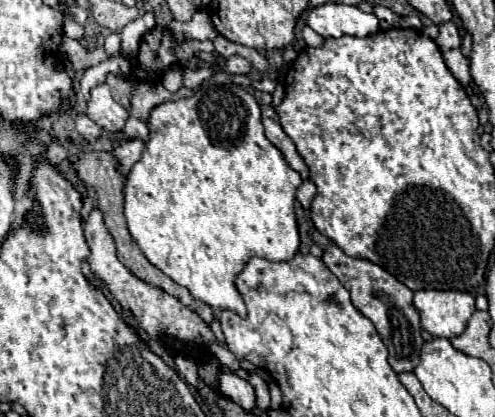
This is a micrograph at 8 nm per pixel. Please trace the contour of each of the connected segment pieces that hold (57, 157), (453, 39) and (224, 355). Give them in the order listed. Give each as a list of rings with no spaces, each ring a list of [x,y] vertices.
[[[53,140],[49,146],[47,146],[47,160],[51,162],[51,164],[59,164],[61,160],[65,160],[67,156],[69,156],[69,150],[67,150],[67,146],[61,142],[61,140]]]
[[[447,22],[447,24],[441,24],[439,26],[439,38],[435,40],[437,46],[445,52],[445,50],[453,50],[453,48],[461,48],[461,36],[459,36],[459,30],[453,22]]]
[[[215,346],[213,348],[213,356],[221,362],[221,366],[227,366],[229,370],[237,370],[239,368],[239,362],[237,358],[227,350],[227,348],[221,348],[221,346]]]

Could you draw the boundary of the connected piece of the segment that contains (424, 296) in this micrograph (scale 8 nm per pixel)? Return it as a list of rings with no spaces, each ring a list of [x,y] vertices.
[[[419,290],[413,304],[421,316],[421,326],[441,338],[459,336],[475,312],[475,296],[461,290]]]

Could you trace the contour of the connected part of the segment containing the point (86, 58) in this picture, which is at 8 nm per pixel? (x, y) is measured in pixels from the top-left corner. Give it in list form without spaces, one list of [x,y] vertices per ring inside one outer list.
[[[63,36],[63,48],[61,48],[61,50],[63,50],[67,62],[71,64],[71,68],[77,70],[77,72],[85,70],[87,66],[95,66],[95,64],[107,60],[107,56],[109,56],[103,46],[95,48],[95,50],[91,52],[91,50],[85,50],[83,42],[73,40],[73,38],[69,38],[69,36]]]

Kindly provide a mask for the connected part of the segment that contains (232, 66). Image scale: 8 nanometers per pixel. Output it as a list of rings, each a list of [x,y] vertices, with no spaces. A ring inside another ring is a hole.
[[[233,56],[233,58],[229,58],[227,60],[227,64],[225,64],[225,70],[229,72],[229,74],[249,74],[251,72],[251,64],[245,60],[245,58],[241,58],[241,56]]]

